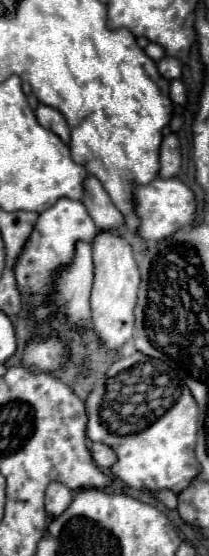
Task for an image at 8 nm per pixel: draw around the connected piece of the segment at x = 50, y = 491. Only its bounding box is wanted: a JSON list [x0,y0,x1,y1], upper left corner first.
[45,481,73,517]

